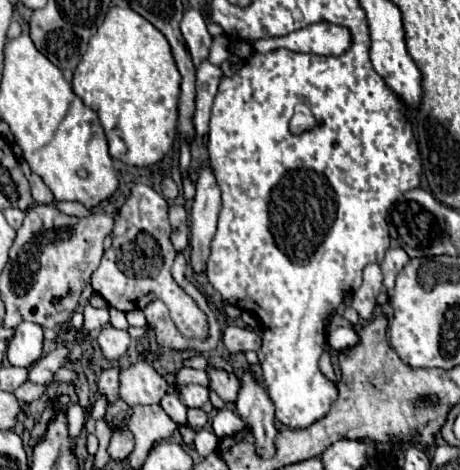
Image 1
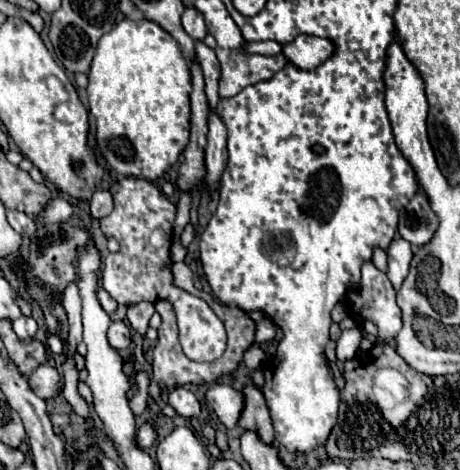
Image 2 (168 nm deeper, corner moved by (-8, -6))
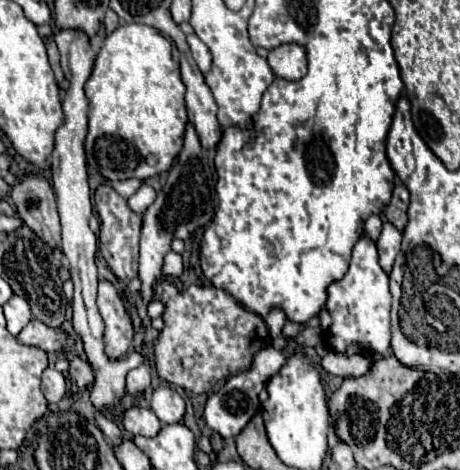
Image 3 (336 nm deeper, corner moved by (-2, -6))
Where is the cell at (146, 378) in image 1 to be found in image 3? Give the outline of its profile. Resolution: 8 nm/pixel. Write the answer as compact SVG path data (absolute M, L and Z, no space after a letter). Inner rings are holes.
M162 279L156 301L164 305L164 327L154 345L156 373L162 381L190 393L210 393L222 379L246 371L256 351L272 341L264 319L240 307L222 289L190 285L182 291L174 281ZM186 359L192 359L190 367L184 365Z

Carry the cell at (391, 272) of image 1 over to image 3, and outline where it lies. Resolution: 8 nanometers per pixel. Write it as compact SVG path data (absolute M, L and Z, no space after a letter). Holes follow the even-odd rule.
M384 223L382 227L382 235L378 239L378 255L380 255L380 267L390 273L394 259L400 251L400 243L402 243L402 233L392 225L392 223Z

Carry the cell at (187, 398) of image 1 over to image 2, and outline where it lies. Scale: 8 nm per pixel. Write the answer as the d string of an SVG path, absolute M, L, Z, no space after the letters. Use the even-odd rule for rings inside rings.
M176 387L174 391L170 391L168 405L180 417L186 417L186 419L192 419L192 417L198 417L200 415L200 403L198 403L198 399L194 397L192 391L188 391L184 387Z

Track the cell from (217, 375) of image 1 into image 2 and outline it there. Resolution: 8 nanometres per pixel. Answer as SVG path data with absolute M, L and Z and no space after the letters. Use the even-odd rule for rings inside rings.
M244 387L244 395L246 395L246 407L244 407L244 415L240 417L240 427L256 431L262 443L272 445L274 429L262 391L258 391L256 387Z

